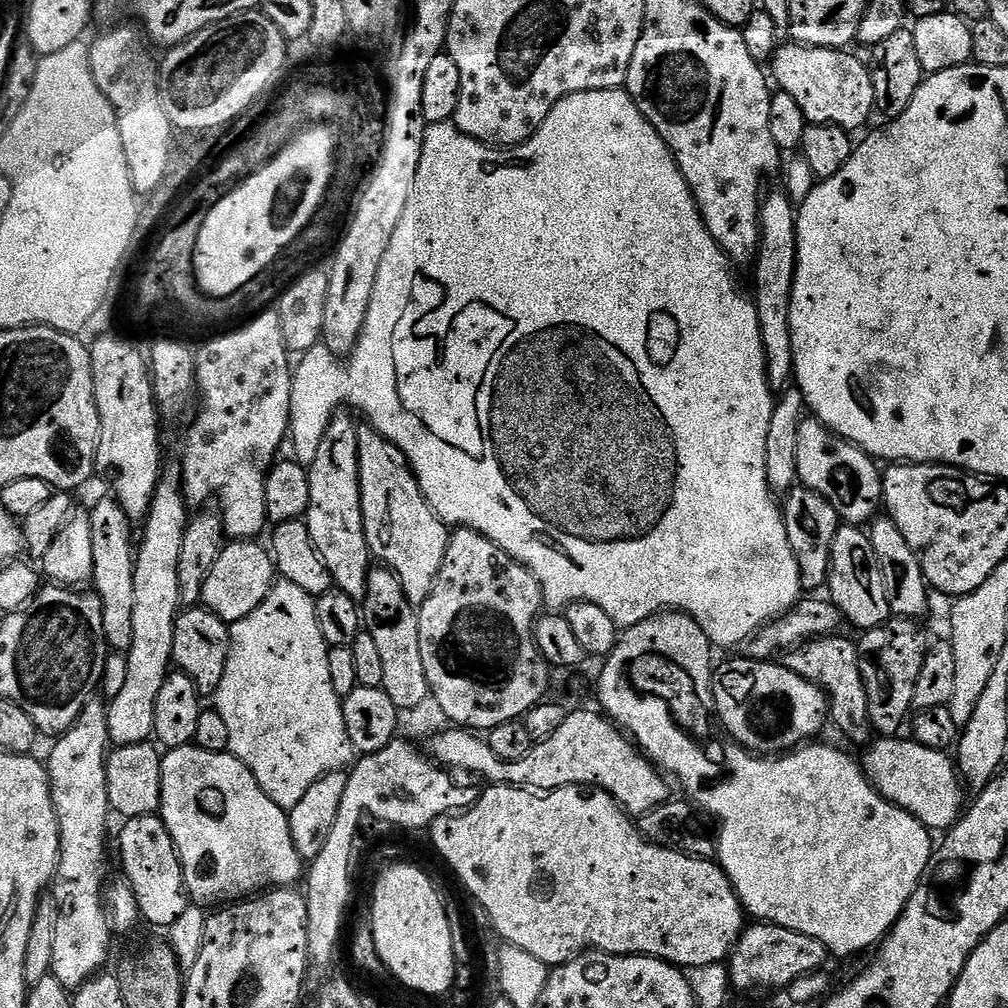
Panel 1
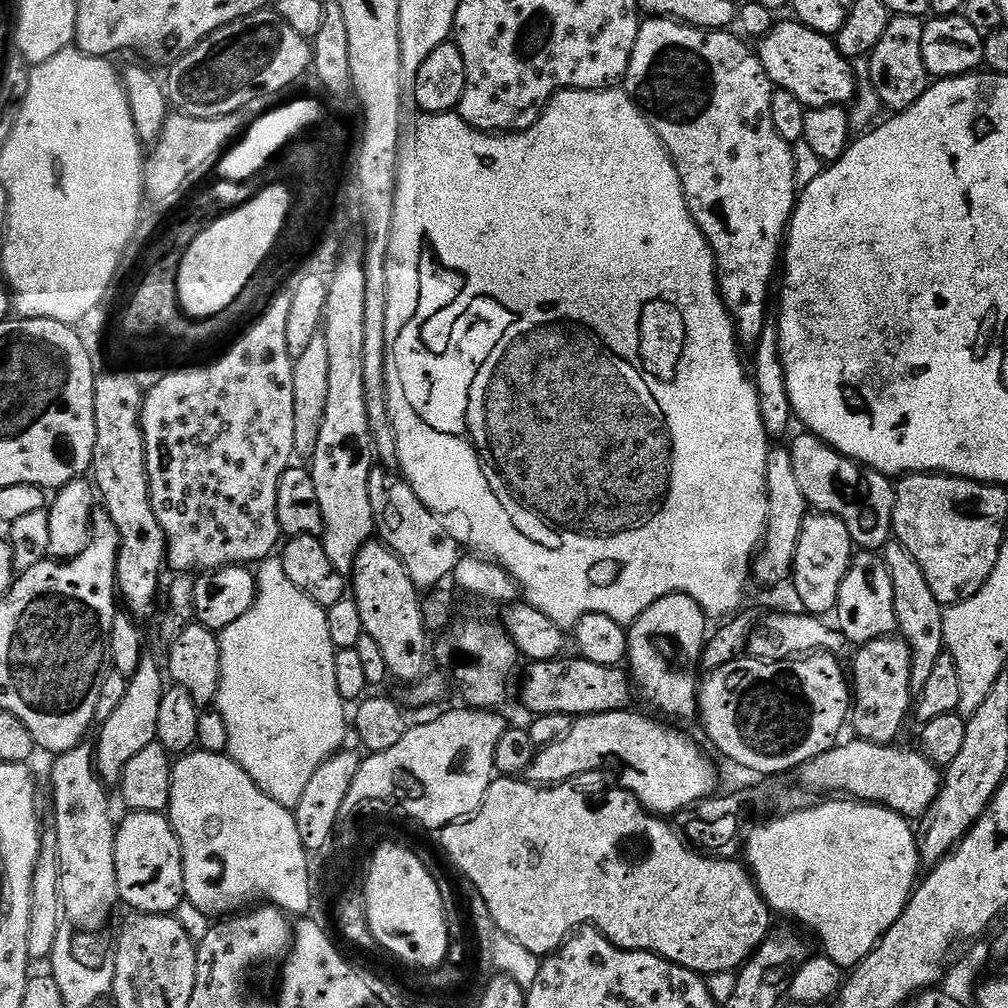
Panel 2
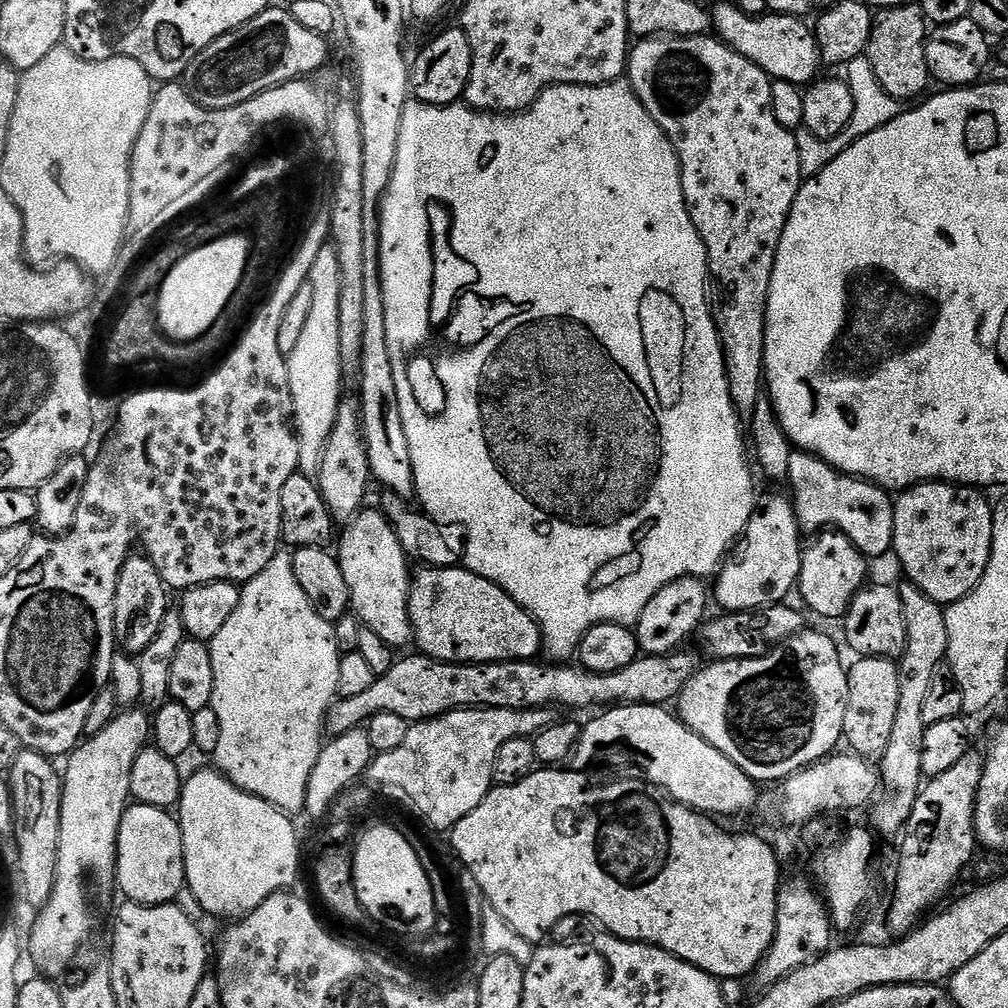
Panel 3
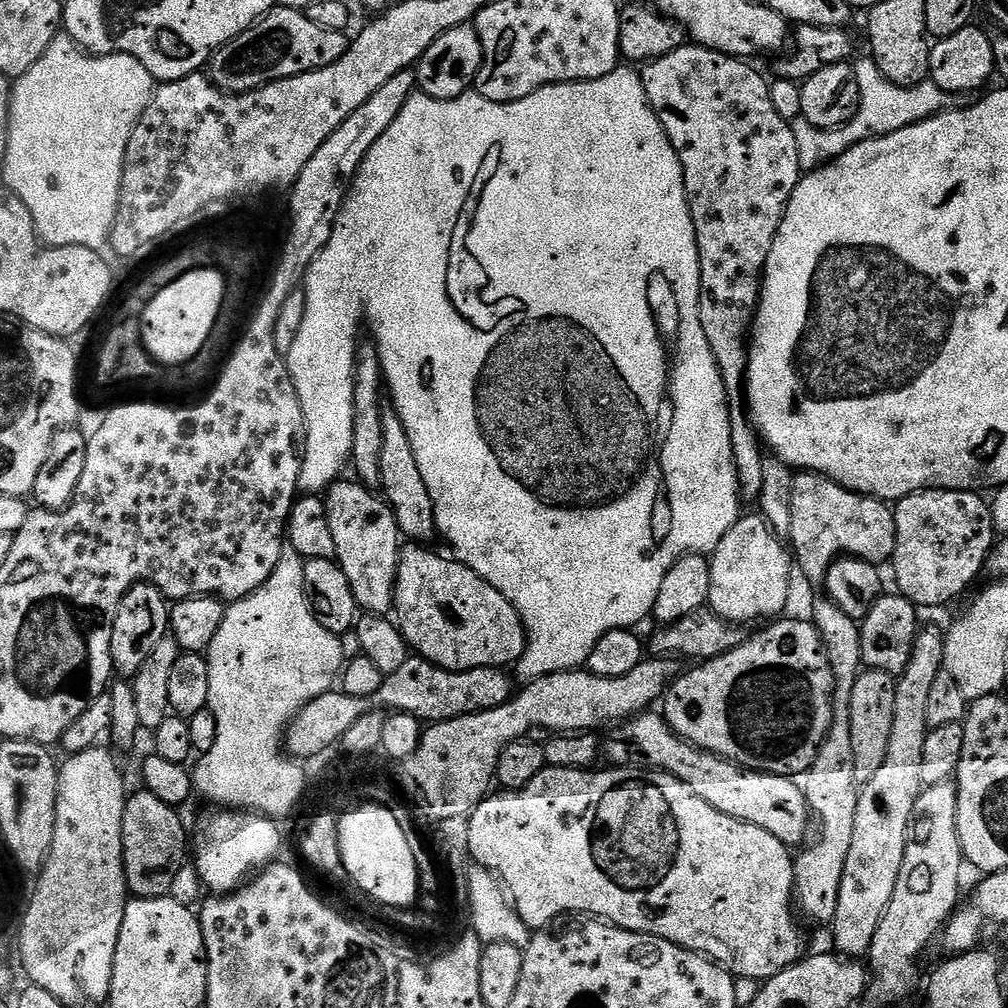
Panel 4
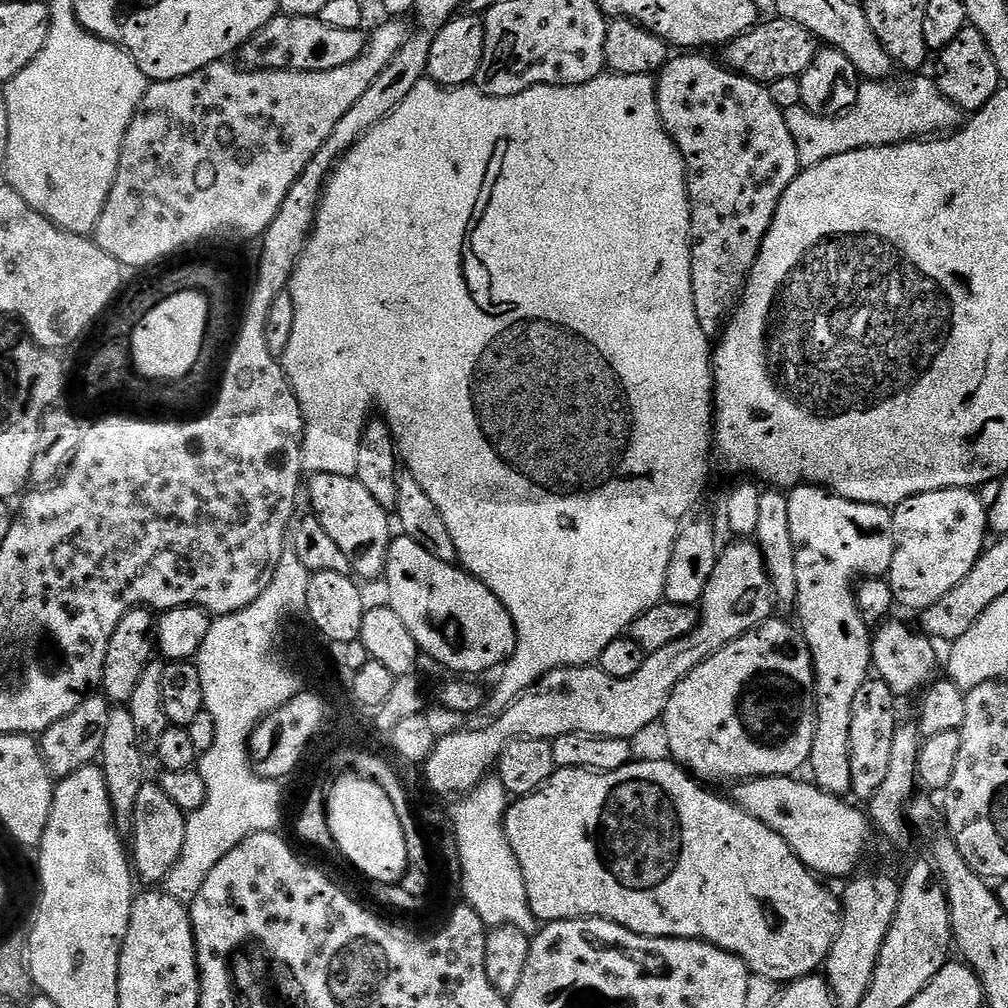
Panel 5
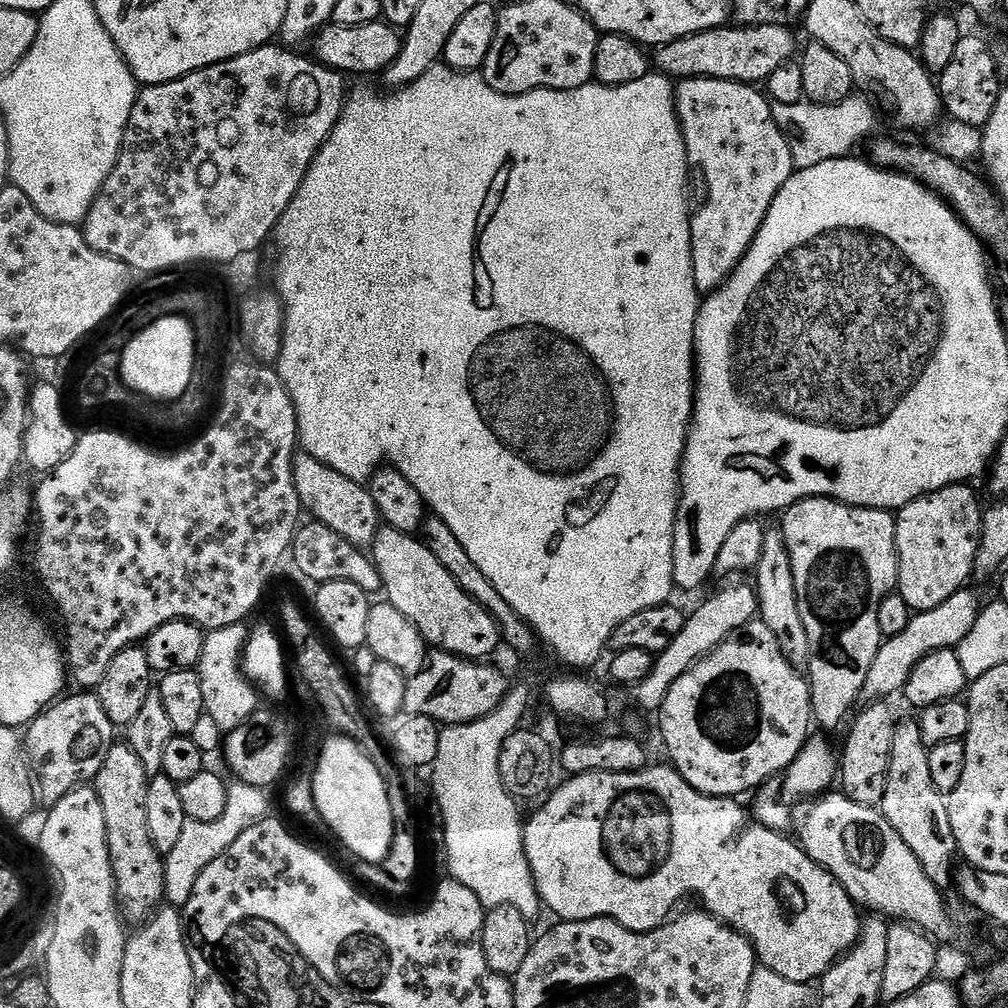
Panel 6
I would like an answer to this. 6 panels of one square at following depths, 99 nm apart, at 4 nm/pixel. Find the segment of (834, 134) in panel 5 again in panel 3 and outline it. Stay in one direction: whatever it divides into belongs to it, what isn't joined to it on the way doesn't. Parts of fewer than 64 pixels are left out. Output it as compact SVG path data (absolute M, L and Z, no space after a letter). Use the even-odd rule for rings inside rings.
M868 59L855 60L850 65L850 72L852 72L850 83L854 94L854 118L850 118L850 126L846 126L846 130L842 134L838 134L838 138L826 138L825 140L806 130L796 132L801 177L817 176L822 169L830 166L830 162L834 162L834 158L838 158L838 154L842 154L842 150L846 150L854 142L858 142L858 138L866 138L866 134L886 126L886 122L898 118L901 114L901 101L890 98L890 94L886 94L886 90L882 90L878 78L874 74L874 66L870 66Z

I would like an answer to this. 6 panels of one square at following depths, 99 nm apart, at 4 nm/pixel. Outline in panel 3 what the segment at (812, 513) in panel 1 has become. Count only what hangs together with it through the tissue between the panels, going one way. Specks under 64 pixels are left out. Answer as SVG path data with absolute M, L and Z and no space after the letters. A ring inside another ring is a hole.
M824 530L815 537L812 545L803 549L800 558L800 578L798 581L798 596L804 599L803 607L809 613L821 616L824 620L843 621L850 610L854 598L869 583L869 557L850 542L848 536L835 530Z

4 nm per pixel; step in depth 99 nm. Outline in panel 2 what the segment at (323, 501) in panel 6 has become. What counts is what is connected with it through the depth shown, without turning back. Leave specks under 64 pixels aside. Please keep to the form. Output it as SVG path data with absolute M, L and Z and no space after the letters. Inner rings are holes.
M369 542L358 550L350 577L350 596L355 600L361 614L363 635L374 638L374 642L378 642L378 646L382 650L382 658L386 658L389 677L393 681L395 679L404 680L403 682L419 680L426 670L424 663L427 660L429 663L430 660L430 636L428 640L430 632L424 623L422 596L415 582L410 578L410 574L406 574L406 566L402 566L402 562L386 545Z

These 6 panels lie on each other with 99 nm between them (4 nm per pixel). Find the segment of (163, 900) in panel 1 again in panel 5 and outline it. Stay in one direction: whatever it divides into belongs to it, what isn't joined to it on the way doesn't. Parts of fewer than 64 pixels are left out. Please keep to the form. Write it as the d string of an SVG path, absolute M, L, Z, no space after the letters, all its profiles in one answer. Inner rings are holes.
M145 782L142 790L138 790L138 802L132 811L130 821L132 827L132 844L130 840L130 860L134 865L137 877L145 880L145 885L156 886L167 881L170 870L178 862L182 854L182 842L186 842L186 813L168 797L159 783Z

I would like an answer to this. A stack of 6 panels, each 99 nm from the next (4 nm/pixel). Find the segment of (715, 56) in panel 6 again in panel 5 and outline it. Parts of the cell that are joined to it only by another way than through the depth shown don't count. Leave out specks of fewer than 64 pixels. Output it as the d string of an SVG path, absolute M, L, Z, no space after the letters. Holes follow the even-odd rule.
M771 19L757 23L755 28L722 48L722 60L727 67L765 86L778 82L778 78L799 78L806 70L810 70L810 62L814 62L818 51L817 38L810 34L810 30L806 30L806 26L798 26L798 22L789 20Z

